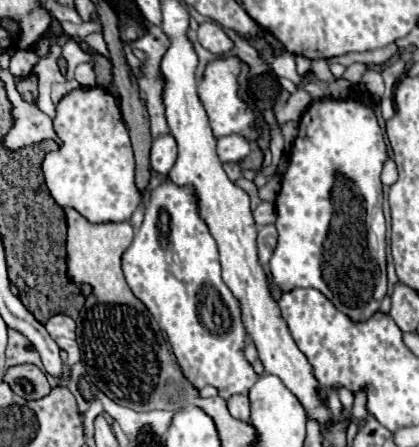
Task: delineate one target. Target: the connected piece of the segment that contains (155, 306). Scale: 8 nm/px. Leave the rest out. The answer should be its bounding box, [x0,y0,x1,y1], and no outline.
[122,181,258,399]

